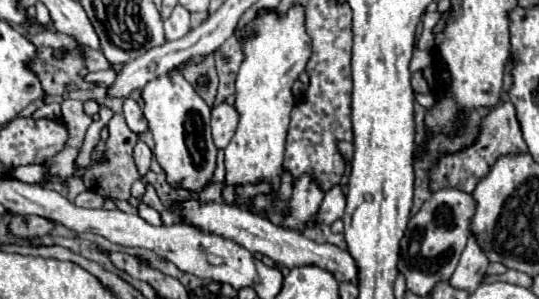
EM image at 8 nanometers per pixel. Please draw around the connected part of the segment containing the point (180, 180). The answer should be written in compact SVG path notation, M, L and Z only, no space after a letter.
M171 70L165 76L157 76L143 90L143 114L149 122L149 130L155 140L155 158L167 174L167 182L181 186L189 192L201 192L215 172L217 148L211 138L209 118L211 110L195 88L183 78L179 70Z

